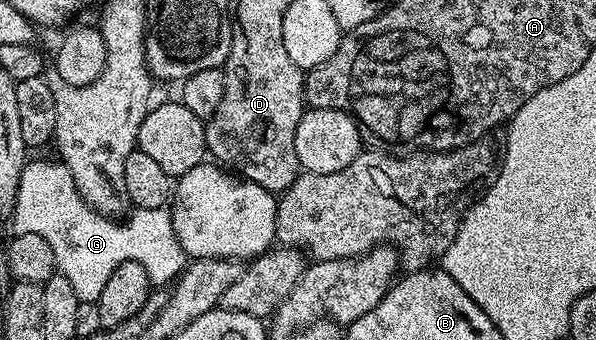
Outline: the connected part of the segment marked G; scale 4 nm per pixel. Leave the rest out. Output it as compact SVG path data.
M28 161L21 176L20 186L23 187L23 198L31 198L31 190L35 190L35 210L43 210L43 206L47 206L47 222L51 222L51 214L59 214L59 210L63 210L63 222L75 222L75 274L79 274L79 278L75 278L73 292L77 292L80 302L98 302L101 292L105 288L105 280L109 280L109 276L113 276L115 269L126 262L141 264L141 268L145 268L151 283L159 288L166 287L178 279L179 275L183 273L183 267L189 261L189 256L177 240L177 232L171 223L171 211L167 206L135 210L126 220L107 218L104 214L97 213L80 196L73 184L73 176L69 172L69 168L63 165L62 161L54 161Z

